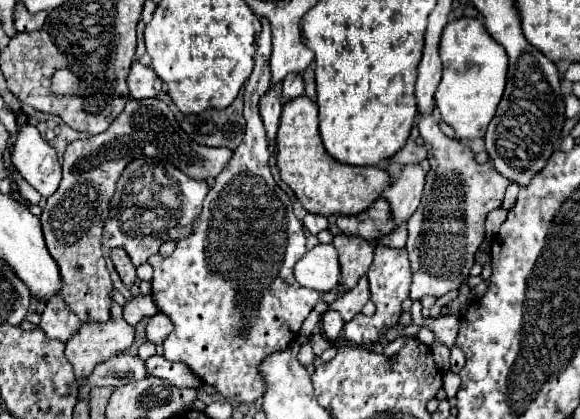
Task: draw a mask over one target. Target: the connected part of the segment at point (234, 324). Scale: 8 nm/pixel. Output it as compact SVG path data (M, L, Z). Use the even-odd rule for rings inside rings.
M262 18L262 32L256 42L256 66L250 74L244 90L244 118L246 134L242 144L234 150L230 164L216 178L214 188L208 192L202 208L202 216L194 228L194 234L176 242L172 256L152 256L148 264L154 268L152 298L162 314L166 314L174 330L164 340L164 358L172 362L188 364L198 378L214 386L224 398L238 398L242 402L254 402L262 396L264 384L258 378L258 364L272 352L286 348L298 338L300 326L320 300L316 290L304 288L294 280L294 264L306 254L306 236L302 222L294 214L290 196L276 184L270 172L270 152L266 148L266 130L258 112L260 98L270 88L270 22Z

